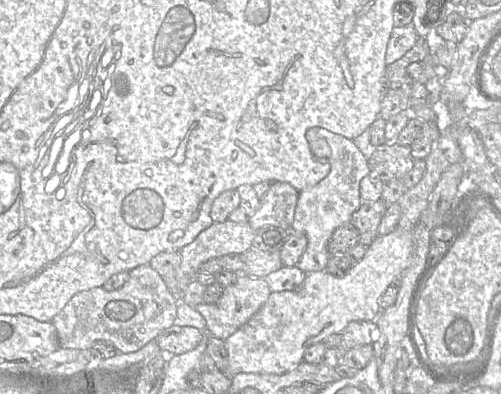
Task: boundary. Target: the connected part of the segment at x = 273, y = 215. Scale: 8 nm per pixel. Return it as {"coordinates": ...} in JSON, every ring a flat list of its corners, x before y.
{"coordinates":[[272,182,259,208,248,219,248,224,256,232,266,225,291,229,299,192,289,183]]}

